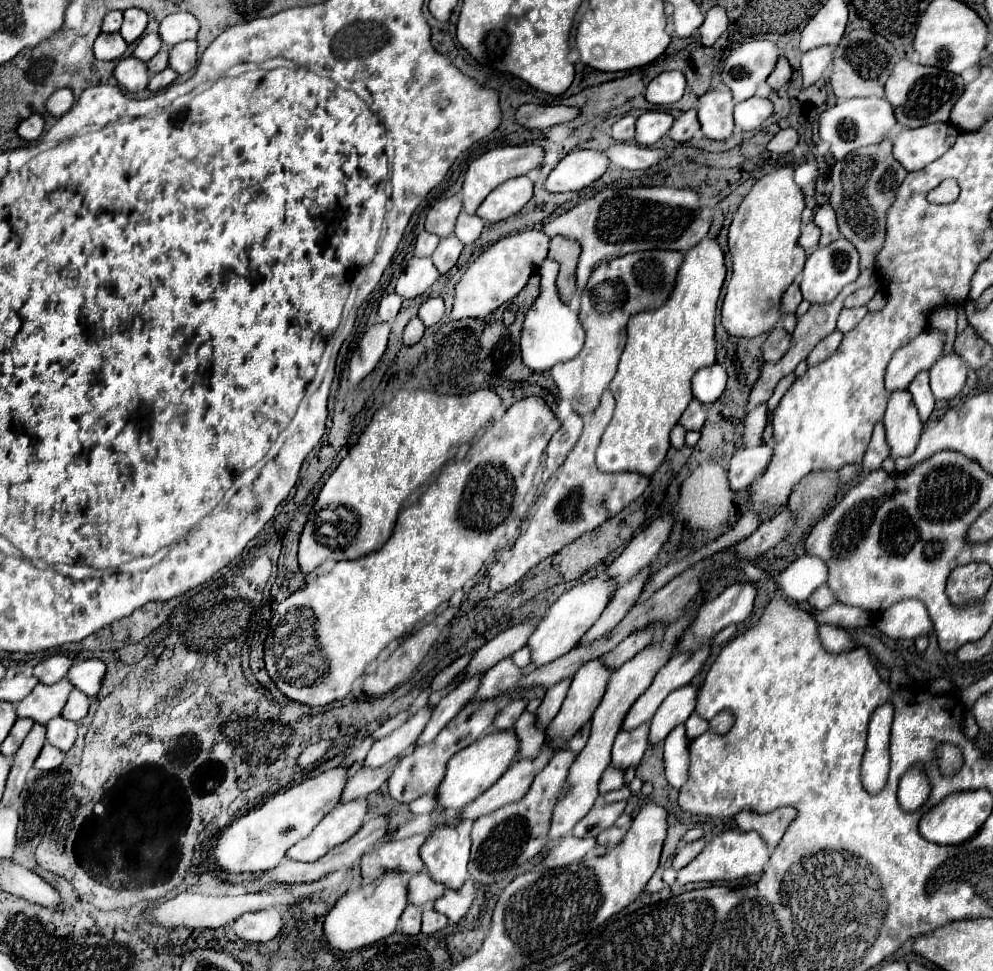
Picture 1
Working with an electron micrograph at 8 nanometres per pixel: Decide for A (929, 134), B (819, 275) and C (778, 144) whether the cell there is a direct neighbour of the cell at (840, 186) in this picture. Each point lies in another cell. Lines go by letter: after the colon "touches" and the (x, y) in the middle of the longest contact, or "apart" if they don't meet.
A: touches (896, 157)
B: touches (854, 248)
C: apart

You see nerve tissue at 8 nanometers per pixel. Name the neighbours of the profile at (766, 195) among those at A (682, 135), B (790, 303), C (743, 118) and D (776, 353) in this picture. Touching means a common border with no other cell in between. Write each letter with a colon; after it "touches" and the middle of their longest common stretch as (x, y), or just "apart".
A: apart
B: touches (781, 298)
C: apart
D: touches (773, 328)

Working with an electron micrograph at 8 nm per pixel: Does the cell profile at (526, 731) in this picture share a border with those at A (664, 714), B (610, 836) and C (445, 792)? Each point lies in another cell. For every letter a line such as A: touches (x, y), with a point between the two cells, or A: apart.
A: apart
B: apart
C: touches (518, 740)

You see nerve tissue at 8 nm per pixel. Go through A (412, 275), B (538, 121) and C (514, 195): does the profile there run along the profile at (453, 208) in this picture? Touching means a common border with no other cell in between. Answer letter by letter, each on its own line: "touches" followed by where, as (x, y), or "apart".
A: apart
B: apart
C: apart

